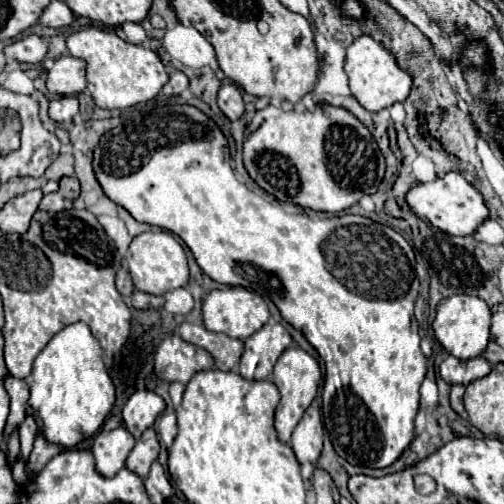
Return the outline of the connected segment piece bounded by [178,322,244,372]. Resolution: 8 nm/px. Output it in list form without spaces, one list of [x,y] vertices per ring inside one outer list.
[[[188,322],[180,324],[178,334],[186,342],[208,350],[214,356],[218,370],[230,370],[230,372],[238,370],[238,362],[240,362],[240,356],[244,352],[242,340],[234,340],[226,334],[210,332],[204,326],[194,326],[194,324],[188,324]]]

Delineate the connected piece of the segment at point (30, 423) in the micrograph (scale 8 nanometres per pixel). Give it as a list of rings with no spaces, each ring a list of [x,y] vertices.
[[[26,416],[24,424],[20,426],[18,430],[18,438],[20,438],[20,452],[24,456],[24,460],[28,460],[32,448],[34,448],[34,438],[36,438],[36,430],[38,430],[38,424],[32,416]]]

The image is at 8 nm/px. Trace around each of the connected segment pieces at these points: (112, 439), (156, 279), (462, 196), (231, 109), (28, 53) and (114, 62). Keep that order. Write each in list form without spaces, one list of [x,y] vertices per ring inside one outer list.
[[[124,426],[110,430],[110,432],[98,432],[92,444],[92,454],[96,458],[96,470],[110,478],[118,470],[124,468],[126,456],[134,448],[134,436],[126,432]]]
[[[154,228],[153,231],[138,234],[128,248],[126,260],[128,260],[128,270],[132,276],[132,282],[134,282],[136,290],[140,290],[140,292],[162,296],[170,290],[176,290],[176,288],[182,288],[188,284],[188,264],[186,264],[184,248],[178,244],[178,240],[170,231],[161,228],[160,231],[155,231]]]
[[[448,172],[444,178],[416,184],[406,192],[404,200],[418,218],[428,220],[432,228],[438,228],[452,236],[468,236],[488,218],[488,208],[484,206],[480,192],[468,180],[464,180],[460,172]]]
[[[222,84],[220,90],[218,90],[216,102],[218,102],[218,108],[226,114],[228,120],[238,120],[244,112],[244,102],[242,102],[240,90],[234,84]]]
[[[26,36],[22,40],[16,40],[4,48],[6,58],[18,60],[18,62],[30,62],[36,64],[44,58],[46,54],[46,40],[40,36]]]
[[[86,28],[74,32],[68,40],[68,52],[86,62],[86,90],[100,108],[130,108],[140,102],[152,100],[168,82],[166,68],[156,52],[140,44],[130,44],[118,38],[114,32],[102,28]]]

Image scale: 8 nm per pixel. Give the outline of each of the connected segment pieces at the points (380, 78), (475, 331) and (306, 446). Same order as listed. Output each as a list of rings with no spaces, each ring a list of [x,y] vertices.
[[[360,36],[346,48],[346,64],[344,70],[350,80],[352,96],[370,112],[380,112],[390,108],[394,102],[404,102],[412,88],[412,78],[408,72],[400,70],[390,52],[386,52],[378,42],[370,36]]]
[[[450,296],[446,298],[432,322],[434,336],[442,344],[442,348],[452,354],[458,360],[470,360],[478,358],[490,340],[490,308],[484,300],[478,300],[476,296]]]
[[[310,406],[306,414],[302,416],[300,424],[296,426],[292,434],[292,450],[296,454],[296,460],[300,464],[312,462],[316,464],[320,454],[322,454],[322,436],[324,436],[324,426],[320,420],[320,410]]]

